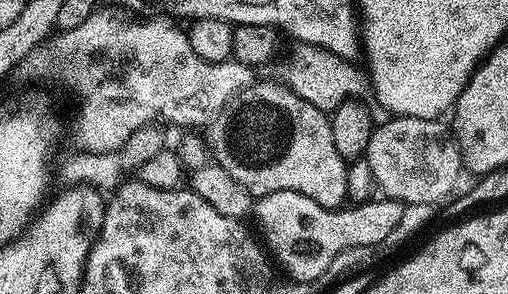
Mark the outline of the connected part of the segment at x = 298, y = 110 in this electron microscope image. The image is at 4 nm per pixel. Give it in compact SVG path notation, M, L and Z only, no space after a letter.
M255 82L253 87L237 96L236 102L225 112L225 119L226 127L208 135L213 162L222 166L235 181L240 181L240 185L244 185L244 189L248 189L251 195L261 197L278 190L291 190L310 197L324 207L341 208L347 202L347 160L336 153L329 114L302 100L289 86Z

